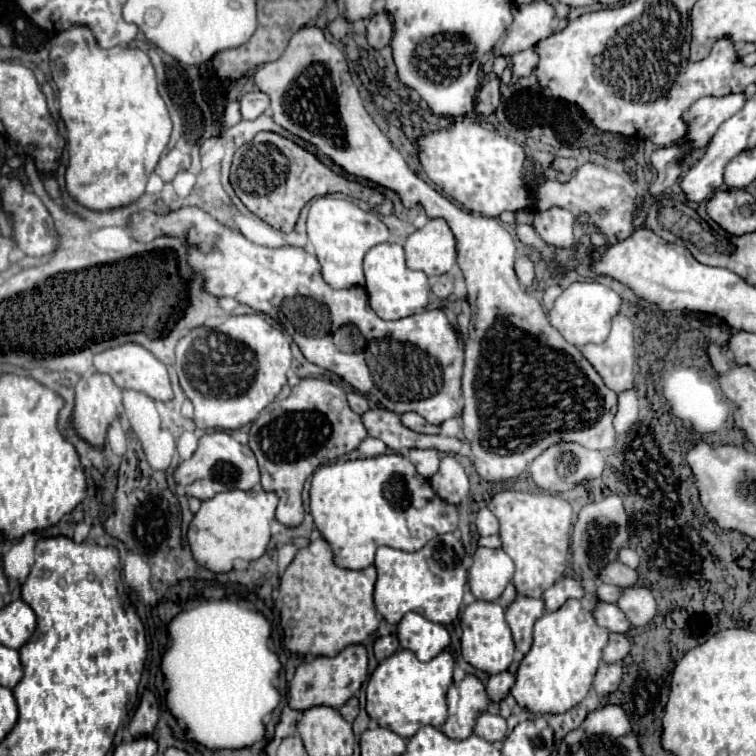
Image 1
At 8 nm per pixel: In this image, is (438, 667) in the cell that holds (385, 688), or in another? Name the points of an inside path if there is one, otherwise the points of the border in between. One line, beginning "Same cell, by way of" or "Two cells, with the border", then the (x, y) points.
Same cell, by way of (410, 676)

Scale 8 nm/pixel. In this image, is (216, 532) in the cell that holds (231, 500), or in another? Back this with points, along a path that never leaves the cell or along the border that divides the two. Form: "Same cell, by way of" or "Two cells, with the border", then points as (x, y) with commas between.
Same cell, by way of (221, 500), (214, 523)

